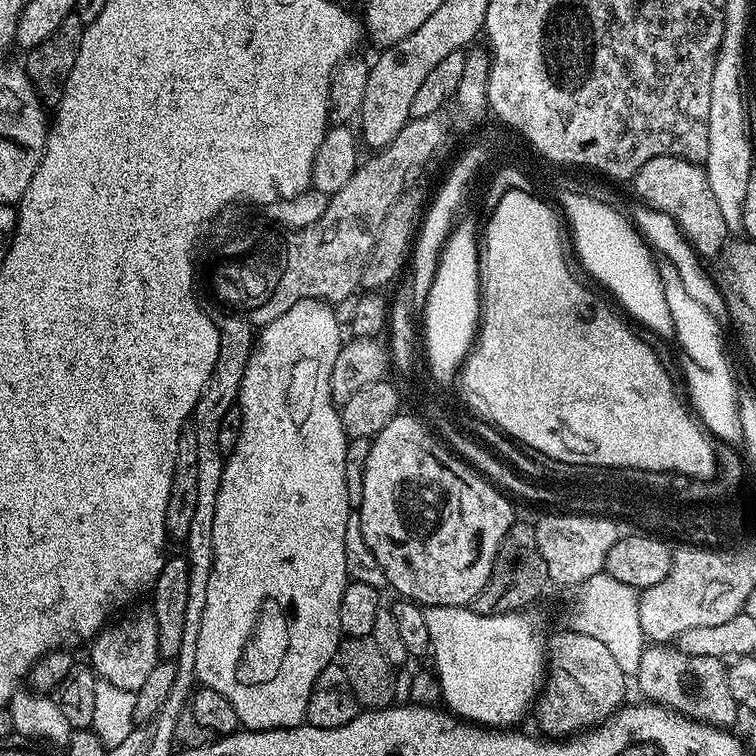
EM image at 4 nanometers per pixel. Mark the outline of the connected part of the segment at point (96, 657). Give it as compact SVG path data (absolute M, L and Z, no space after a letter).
M129 607L123 614L105 624L100 633L92 637L92 649L88 652L89 658L92 659L90 667L99 679L105 680L111 686L134 693L140 689L142 682L146 682L150 670L154 670L154 666L161 659L158 650L158 622L151 607L136 607Z

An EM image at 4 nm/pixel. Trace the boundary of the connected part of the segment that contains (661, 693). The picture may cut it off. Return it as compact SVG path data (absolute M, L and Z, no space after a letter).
M652 644L645 647L642 662L638 662L638 670L634 677L634 684L640 687L640 692L645 701L661 704L663 708L671 708L687 716L689 720L698 720L702 724L713 726L732 726L738 713L738 705L734 694L730 690L730 682L726 671L725 661L706 658L702 654L686 654L678 646L668 644Z

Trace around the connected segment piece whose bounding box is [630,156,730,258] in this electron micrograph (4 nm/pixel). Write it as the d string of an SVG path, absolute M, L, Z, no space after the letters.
M659 156L650 158L646 166L636 171L630 181L631 187L636 187L636 192L641 201L652 208L657 208L669 215L678 228L690 241L696 255L700 258L705 256L719 257L723 253L730 240L730 233L726 222L722 219L722 210L718 210L718 202L714 199L714 193L710 190L708 176L704 173L703 167L695 160L683 160L677 156Z

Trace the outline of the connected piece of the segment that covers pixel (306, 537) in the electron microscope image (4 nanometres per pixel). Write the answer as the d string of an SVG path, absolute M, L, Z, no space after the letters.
M323 300L298 302L294 306L290 306L290 310L282 314L280 318L275 318L274 322L270 322L269 325L259 329L258 343L253 347L250 358L246 362L242 386L240 387L238 407L242 414L242 430L238 434L238 442L234 446L234 450L225 459L222 482L218 486L218 502L214 506L214 538L212 539L214 542L214 566L210 570L210 582L206 586L206 610L202 610L202 622L198 626L198 646L194 650L194 666L196 667L197 681L203 687L218 690L218 694L222 694L222 698L226 698L226 702L230 702L230 706L234 706L234 714L238 714L241 725L245 729L254 732L265 732L271 728L298 728L305 723L308 718L308 703L310 702L314 682L318 678L318 674L322 674L322 670L326 670L326 666L337 659L340 651L342 633L340 631L338 610L342 606L342 594L350 582L346 570L346 518L350 514L348 499L346 498L346 446L350 438L344 433L339 407L332 402L332 387L330 386L330 374L334 374L334 358L338 358L342 347L340 332L342 332L342 326L336 321L333 305Z

